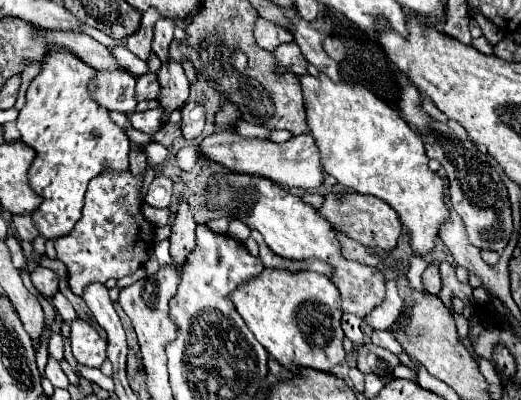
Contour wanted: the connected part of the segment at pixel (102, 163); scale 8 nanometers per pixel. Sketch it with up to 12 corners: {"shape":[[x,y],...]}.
{"shape":[[55,46],[27,88],[33,224],[65,236],[87,184],[129,170],[129,138]]}

